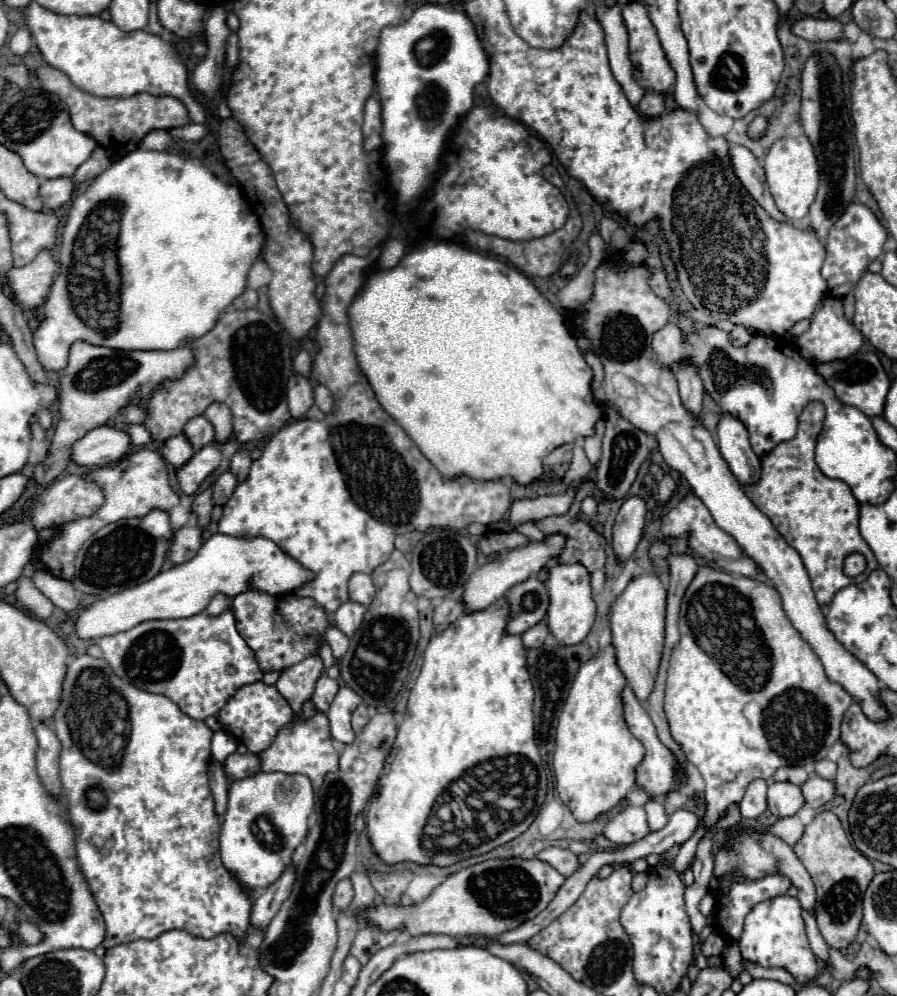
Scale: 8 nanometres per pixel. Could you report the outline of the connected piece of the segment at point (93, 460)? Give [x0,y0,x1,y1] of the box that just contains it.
[71,426,131,468]

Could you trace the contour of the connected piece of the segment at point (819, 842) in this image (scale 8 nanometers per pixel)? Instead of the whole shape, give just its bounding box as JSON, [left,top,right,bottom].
[793,812,875,950]

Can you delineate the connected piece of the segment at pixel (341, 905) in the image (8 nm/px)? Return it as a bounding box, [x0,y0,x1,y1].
[333,878,355,910]

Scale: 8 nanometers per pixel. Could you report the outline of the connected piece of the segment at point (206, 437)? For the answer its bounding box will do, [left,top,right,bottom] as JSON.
[183,416,215,450]

